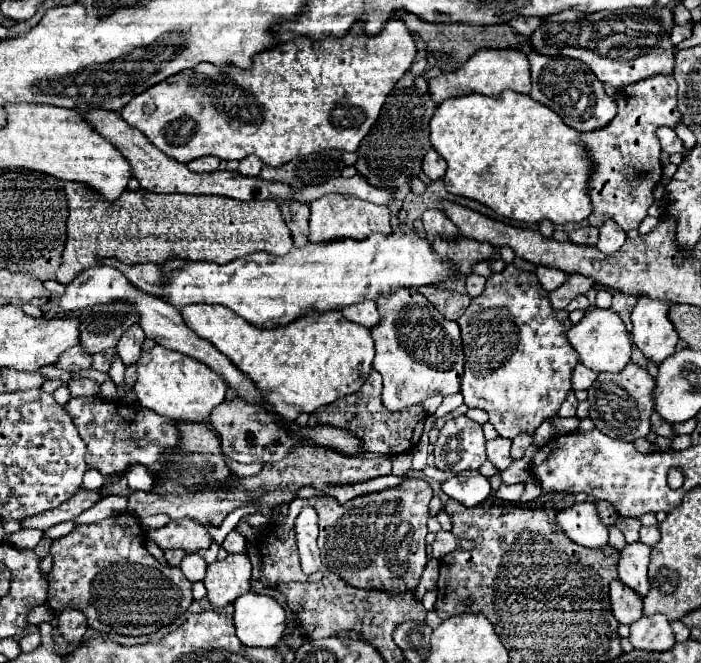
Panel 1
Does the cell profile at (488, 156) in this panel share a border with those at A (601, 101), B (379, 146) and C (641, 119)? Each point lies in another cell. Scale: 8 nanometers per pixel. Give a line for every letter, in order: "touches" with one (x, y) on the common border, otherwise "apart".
A: touches (555, 112)
B: touches (429, 127)
C: touches (588, 174)

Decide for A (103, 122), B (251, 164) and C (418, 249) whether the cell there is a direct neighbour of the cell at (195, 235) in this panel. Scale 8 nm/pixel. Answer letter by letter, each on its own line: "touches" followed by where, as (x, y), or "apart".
A: touches (209, 194)
B: apart
C: touches (227, 261)

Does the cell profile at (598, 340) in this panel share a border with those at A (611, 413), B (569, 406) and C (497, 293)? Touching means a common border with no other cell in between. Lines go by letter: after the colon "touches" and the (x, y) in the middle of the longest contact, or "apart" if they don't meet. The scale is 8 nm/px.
A: touches (614, 372)
B: apart
C: touches (571, 345)

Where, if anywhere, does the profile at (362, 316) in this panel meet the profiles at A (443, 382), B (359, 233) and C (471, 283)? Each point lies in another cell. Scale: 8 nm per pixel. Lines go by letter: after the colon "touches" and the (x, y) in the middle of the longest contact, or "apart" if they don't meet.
A: touches (378, 313)
B: apart
C: apart

